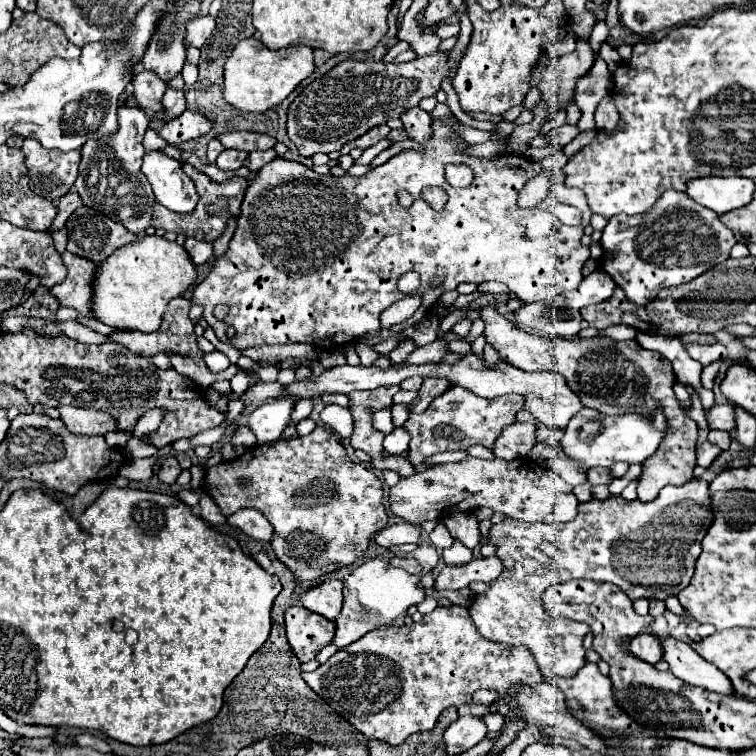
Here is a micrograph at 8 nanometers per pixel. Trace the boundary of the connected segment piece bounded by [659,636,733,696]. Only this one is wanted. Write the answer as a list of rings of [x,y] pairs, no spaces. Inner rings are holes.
[[[671,636],[659,638],[659,642],[663,648],[663,660],[669,664],[669,670],[677,678],[683,678],[689,684],[707,688],[711,692],[729,694],[729,696],[733,694],[729,678],[721,670],[717,670],[713,664],[703,662],[699,654],[687,642],[675,640]]]

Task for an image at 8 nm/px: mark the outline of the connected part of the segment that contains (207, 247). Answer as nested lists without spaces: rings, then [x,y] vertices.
[[[187,238],[183,248],[187,250],[189,258],[195,260],[195,264],[205,264],[213,256],[213,246],[209,242],[201,242],[195,238]]]

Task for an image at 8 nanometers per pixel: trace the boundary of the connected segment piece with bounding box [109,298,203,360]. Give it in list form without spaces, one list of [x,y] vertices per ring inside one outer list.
[[[175,298],[167,304],[167,312],[163,314],[163,324],[159,328],[159,332],[149,332],[149,334],[143,334],[143,332],[115,332],[111,334],[111,342],[117,342],[125,348],[129,348],[131,352],[135,354],[141,354],[141,356],[155,356],[157,352],[175,352],[175,354],[181,354],[181,356],[191,356],[193,360],[201,360],[203,358],[203,352],[197,348],[197,336],[193,332],[193,322],[189,318],[189,311],[191,308],[191,302],[185,300],[185,298]]]

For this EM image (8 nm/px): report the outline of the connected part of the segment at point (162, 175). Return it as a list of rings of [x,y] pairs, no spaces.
[[[151,152],[143,158],[143,174],[147,176],[155,200],[171,212],[187,214],[197,206],[197,190],[189,176],[181,170],[181,164],[163,152]]]

